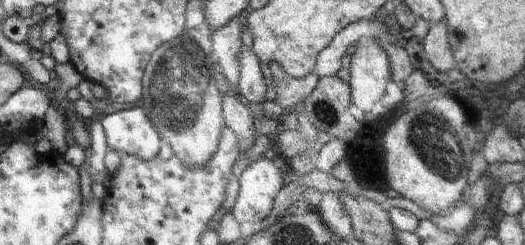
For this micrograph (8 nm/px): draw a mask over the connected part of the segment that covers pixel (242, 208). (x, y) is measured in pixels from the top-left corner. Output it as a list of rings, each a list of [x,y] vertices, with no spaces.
[[[262,156],[247,167],[238,180],[239,193],[231,206],[234,218],[239,224],[264,220],[282,186],[280,170],[270,162],[270,157]]]

